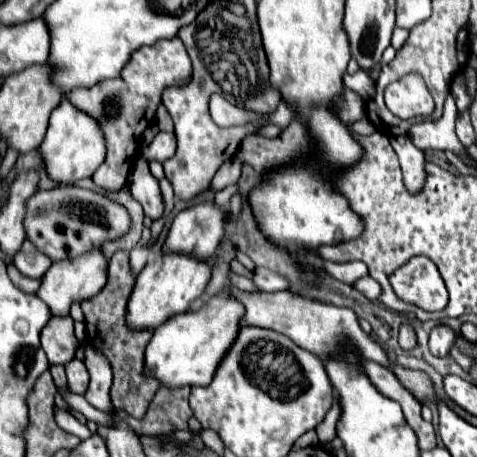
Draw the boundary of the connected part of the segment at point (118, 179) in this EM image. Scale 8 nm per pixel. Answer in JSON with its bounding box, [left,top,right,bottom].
[70,37,192,193]

